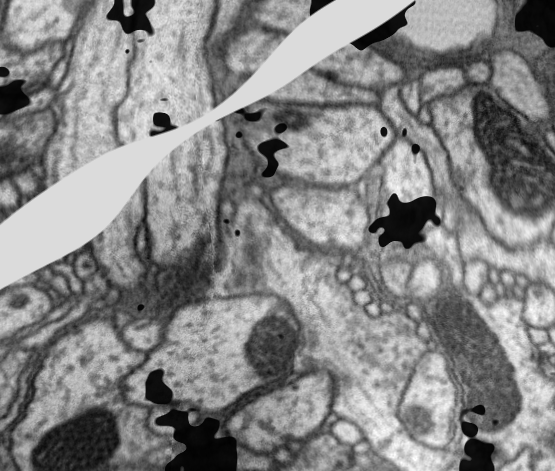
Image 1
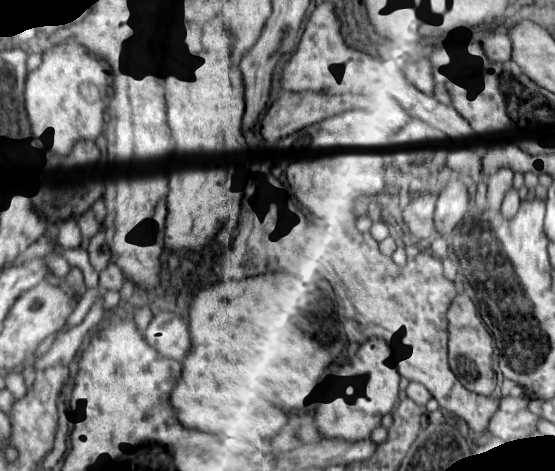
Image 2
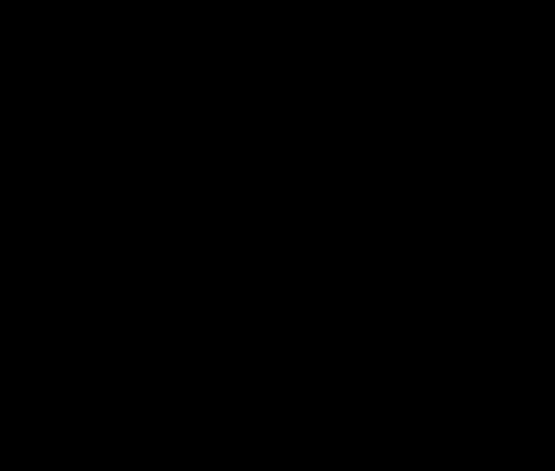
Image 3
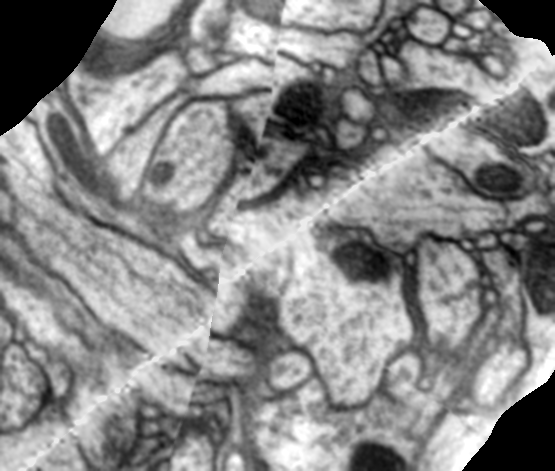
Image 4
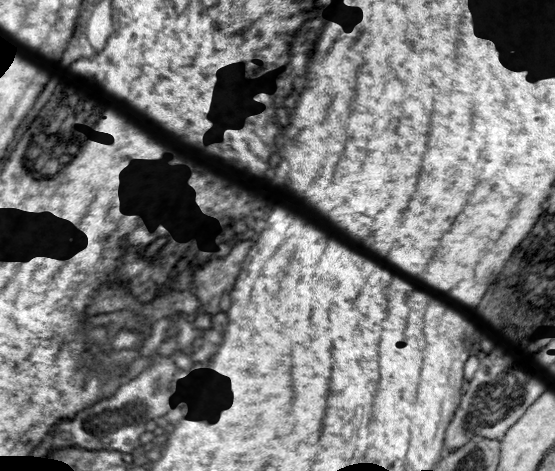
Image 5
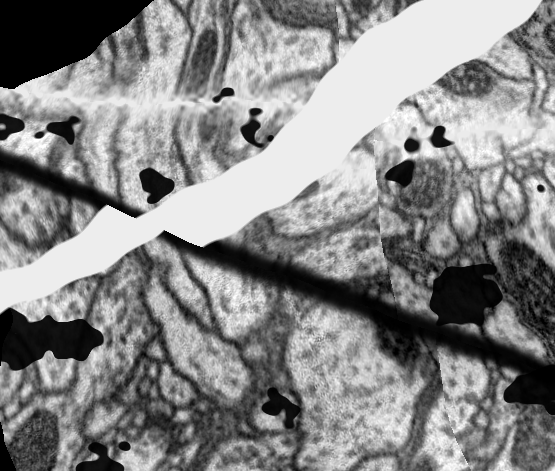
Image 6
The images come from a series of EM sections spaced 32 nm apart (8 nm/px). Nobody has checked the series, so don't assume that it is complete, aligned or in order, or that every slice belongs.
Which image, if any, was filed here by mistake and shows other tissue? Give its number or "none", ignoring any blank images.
5

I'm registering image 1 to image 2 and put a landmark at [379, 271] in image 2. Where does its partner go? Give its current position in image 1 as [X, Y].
[350, 317]

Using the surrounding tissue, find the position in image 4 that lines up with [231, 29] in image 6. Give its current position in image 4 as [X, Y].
[73, 102]

